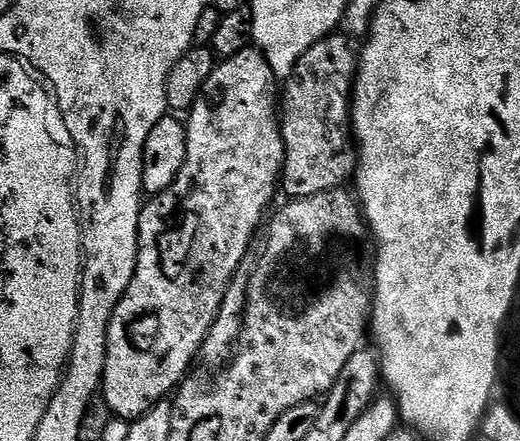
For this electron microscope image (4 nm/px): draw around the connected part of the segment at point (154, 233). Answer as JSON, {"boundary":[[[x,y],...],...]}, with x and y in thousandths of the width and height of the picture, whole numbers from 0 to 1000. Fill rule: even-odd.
{"boundary":[[[494,104],[471,109],[462,113],[462,122],[421,143],[400,177],[400,186],[392,186],[388,211],[377,220],[371,240],[362,247],[363,263],[365,274],[360,270],[354,281],[358,295],[354,376],[331,413],[331,422],[323,422],[323,431],[315,431],[308,442],[294,447],[275,469],[269,512],[265,515],[265,601],[246,658],[231,676],[231,685],[215,712],[212,737],[204,751],[204,828],[196,850],[198,873],[192,882],[192,898],[202,907],[213,937],[229,952],[252,957],[265,952],[287,925],[321,905],[358,859],[367,841],[365,823],[375,823],[394,762],[402,755],[402,744],[415,730],[417,707],[431,683],[433,660],[438,658],[448,624],[454,621],[456,608],[463,603],[465,594],[475,587],[473,569],[479,567],[481,551],[488,544],[488,524],[494,522],[496,506],[502,503],[504,488],[510,485],[512,469],[517,467],[519,451],[527,444],[527,433],[533,438],[538,426],[540,372],[546,367],[546,322],[538,288],[538,190],[527,179],[527,161],[521,159],[502,109]]]}

